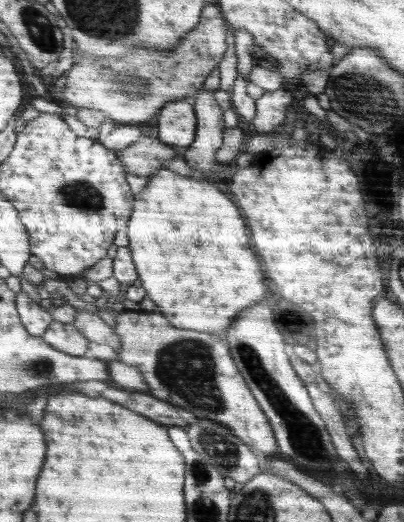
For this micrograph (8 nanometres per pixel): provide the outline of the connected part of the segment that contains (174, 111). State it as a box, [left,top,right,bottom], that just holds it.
[157,99,196,147]

